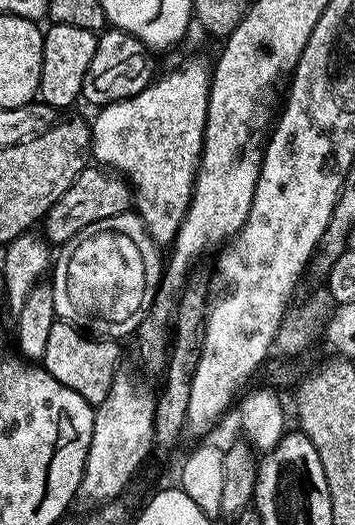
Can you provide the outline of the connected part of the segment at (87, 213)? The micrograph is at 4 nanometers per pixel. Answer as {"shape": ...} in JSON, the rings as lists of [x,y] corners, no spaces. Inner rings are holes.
{"shape":[[[91,164],[80,171],[76,180],[72,180],[72,188],[52,204],[44,219],[44,238],[50,244],[61,244],[76,232],[88,228],[88,224],[96,224],[96,220],[108,220],[108,216],[120,216],[127,213],[132,206],[132,187],[121,174],[99,168]]]}

